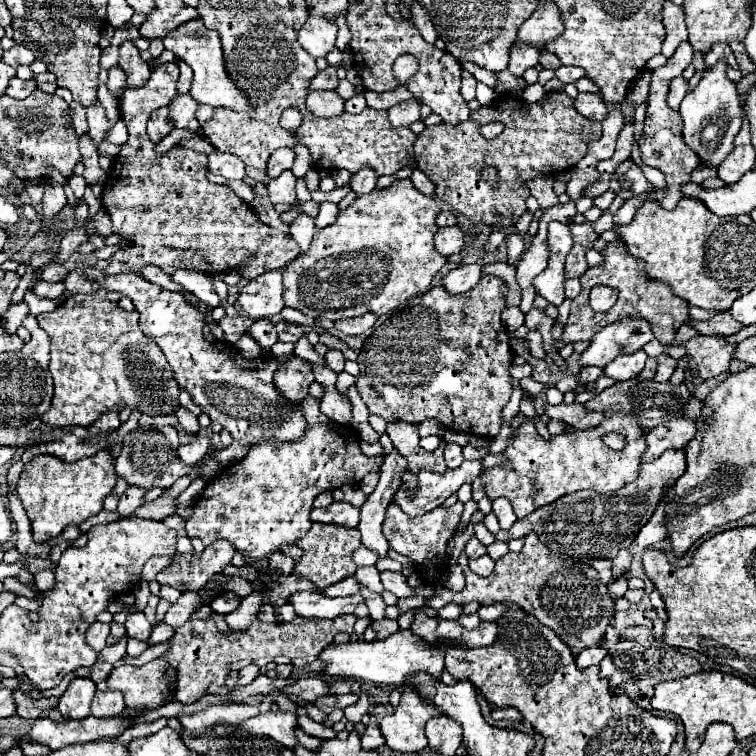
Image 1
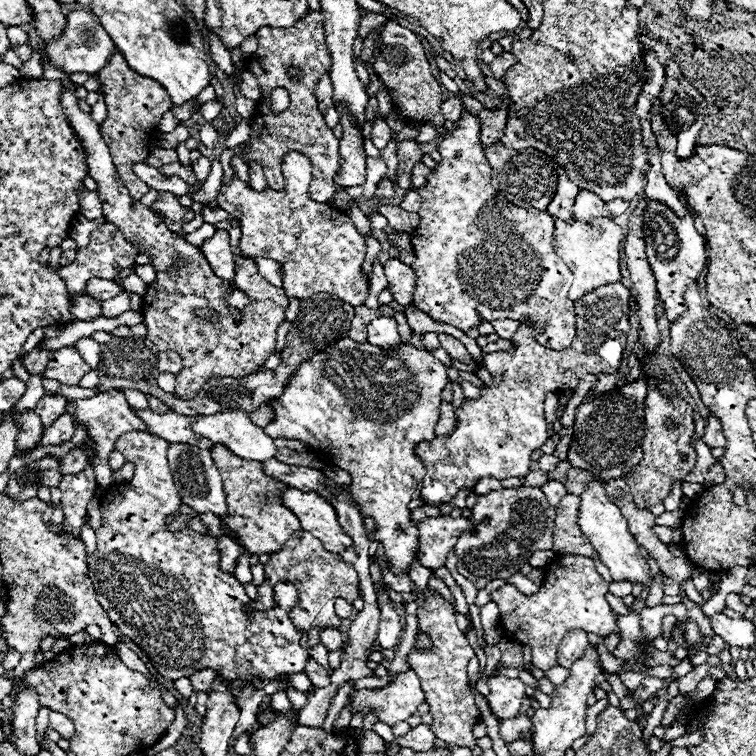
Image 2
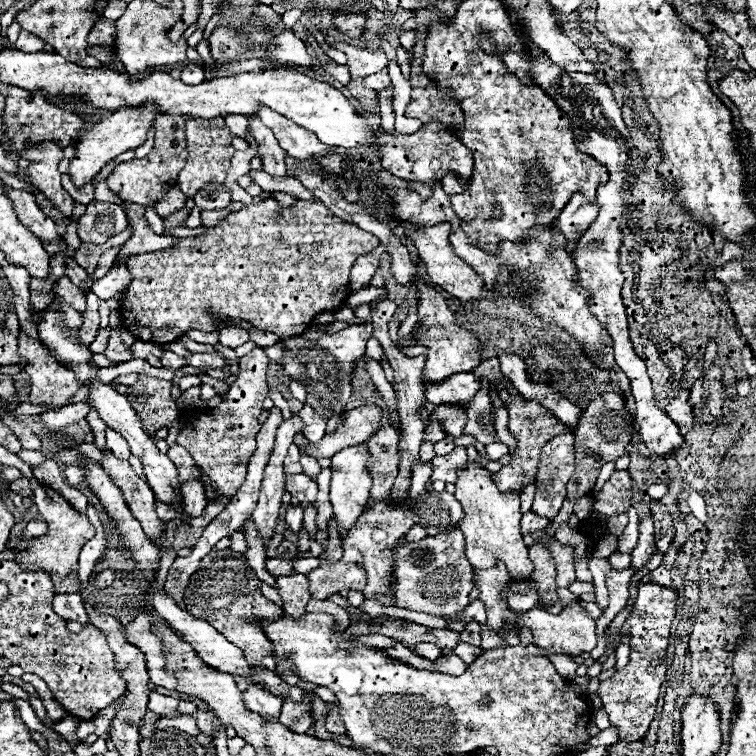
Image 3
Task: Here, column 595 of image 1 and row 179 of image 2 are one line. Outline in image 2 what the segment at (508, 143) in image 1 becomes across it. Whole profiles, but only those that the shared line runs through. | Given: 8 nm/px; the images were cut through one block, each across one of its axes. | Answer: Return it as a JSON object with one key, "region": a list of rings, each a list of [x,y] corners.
{"region":[[[120,52],[114,54],[114,60],[110,60],[110,64],[106,64],[106,68],[102,68],[98,72],[100,76],[100,84],[104,90],[104,100],[108,106],[108,116],[100,126],[102,138],[106,142],[106,146],[110,148],[116,172],[122,180],[122,184],[126,184],[126,190],[130,192],[130,196],[134,196],[134,200],[140,200],[150,186],[144,184],[134,172],[132,172],[132,164],[134,162],[146,162],[146,158],[150,156],[148,146],[156,144],[156,124],[160,122],[162,114],[168,112],[174,104],[168,98],[166,90],[156,82],[150,80],[146,76],[138,76],[124,60],[124,56]]]}

